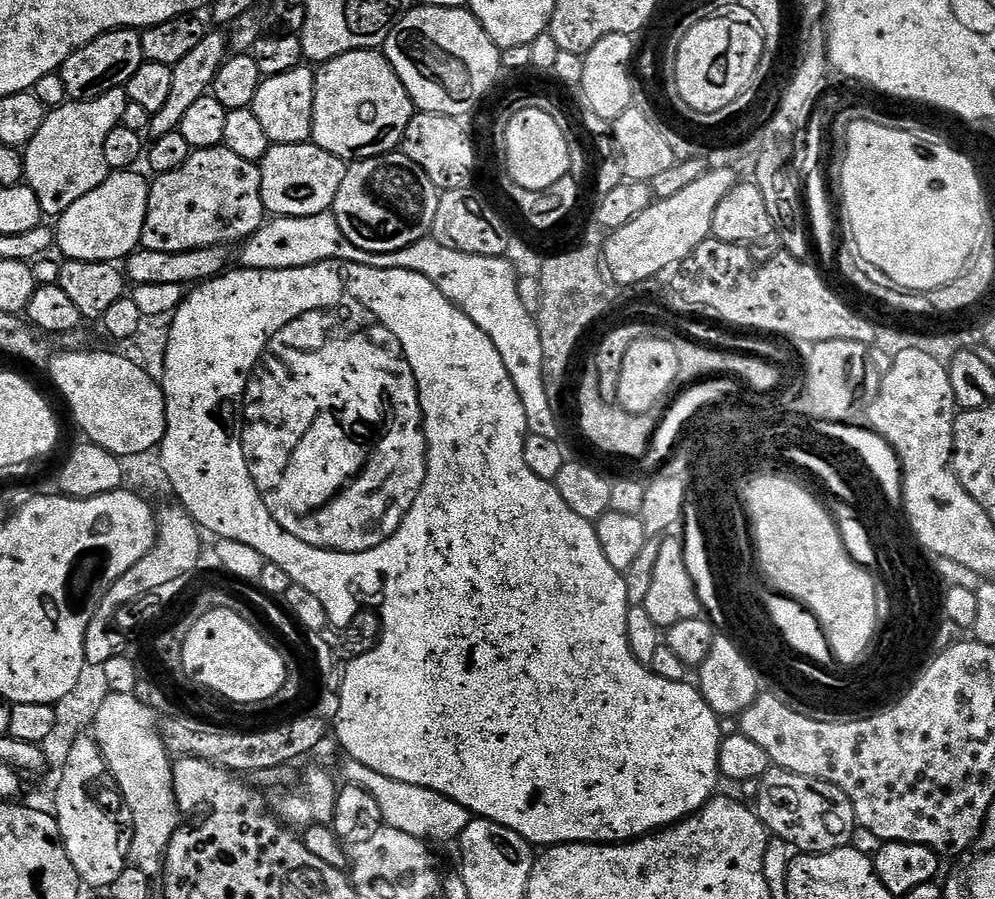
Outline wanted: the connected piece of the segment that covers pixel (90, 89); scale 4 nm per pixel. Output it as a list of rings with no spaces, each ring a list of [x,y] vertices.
[[[121,28],[99,36],[94,42],[70,54],[59,75],[65,80],[69,101],[97,100],[110,90],[124,88],[145,62],[141,33],[131,28]]]

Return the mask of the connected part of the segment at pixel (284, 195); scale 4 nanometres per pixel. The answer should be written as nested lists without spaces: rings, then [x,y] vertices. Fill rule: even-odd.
[[[272,144],[259,161],[262,202],[273,217],[320,215],[331,209],[348,164],[317,144]]]

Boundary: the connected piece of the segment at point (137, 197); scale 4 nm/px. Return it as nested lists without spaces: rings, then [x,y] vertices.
[[[116,170],[86,198],[66,210],[55,221],[54,240],[64,260],[82,262],[127,261],[141,247],[140,239],[148,213],[149,181],[144,181],[136,170]]]

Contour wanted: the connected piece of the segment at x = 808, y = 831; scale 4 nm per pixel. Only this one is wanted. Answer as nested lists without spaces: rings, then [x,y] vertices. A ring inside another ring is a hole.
[[[772,766],[759,781],[758,787],[760,793],[754,803],[756,815],[775,839],[777,836],[793,844],[797,853],[833,852],[853,843],[852,835],[858,832],[854,806],[852,800],[838,790],[838,786]]]

